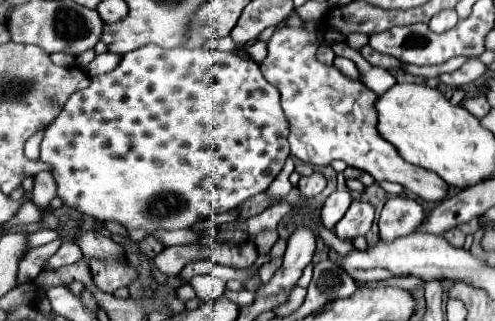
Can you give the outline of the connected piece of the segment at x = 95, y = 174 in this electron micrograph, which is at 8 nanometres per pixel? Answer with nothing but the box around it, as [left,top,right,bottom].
[40,45,288,233]

